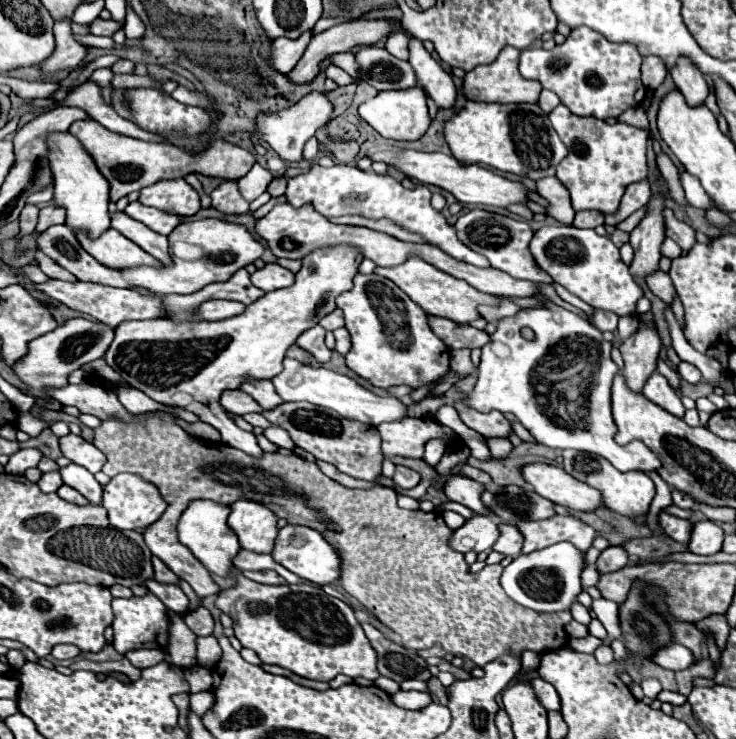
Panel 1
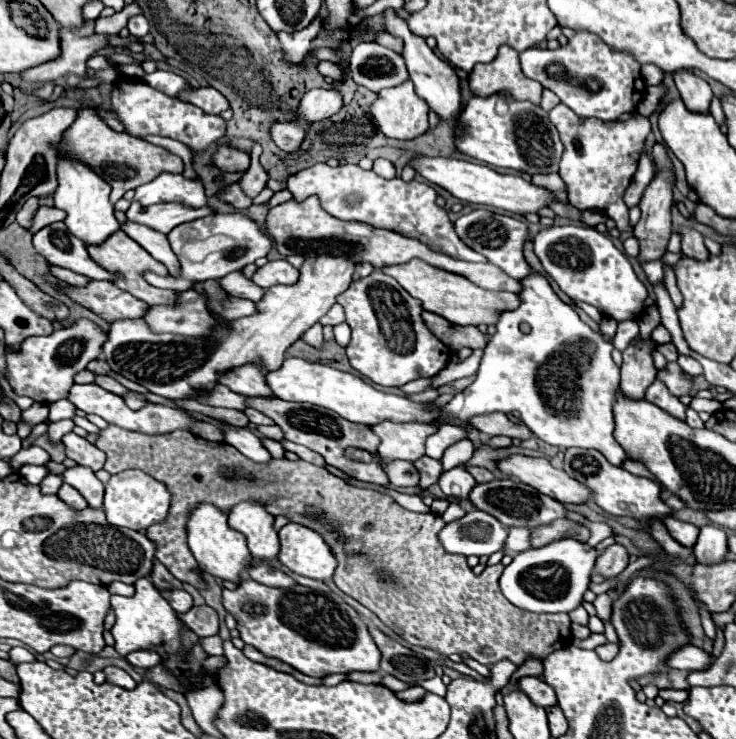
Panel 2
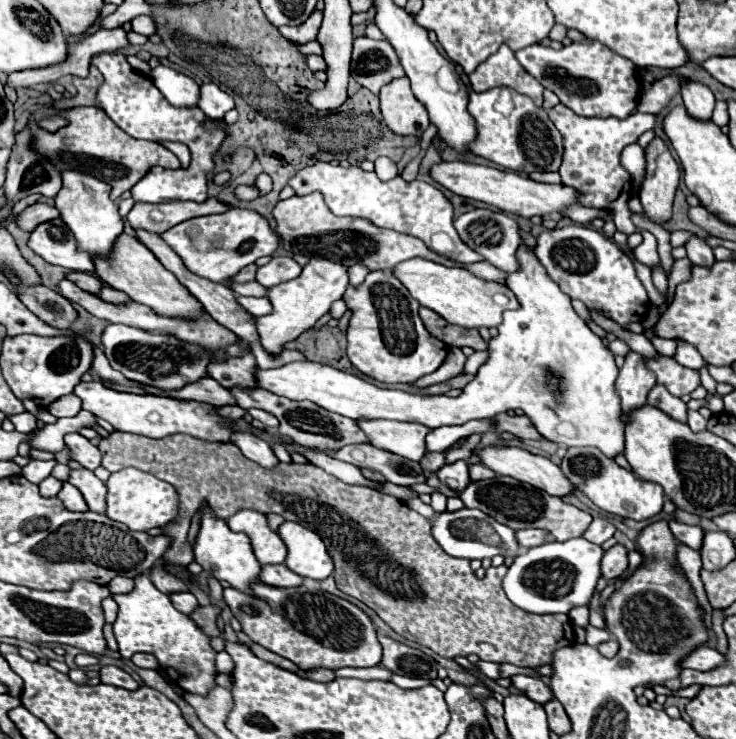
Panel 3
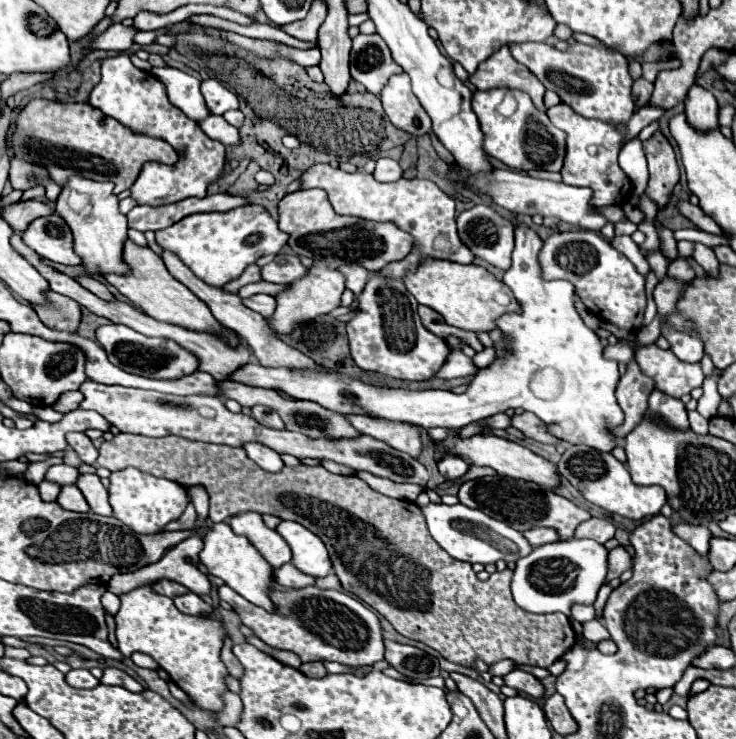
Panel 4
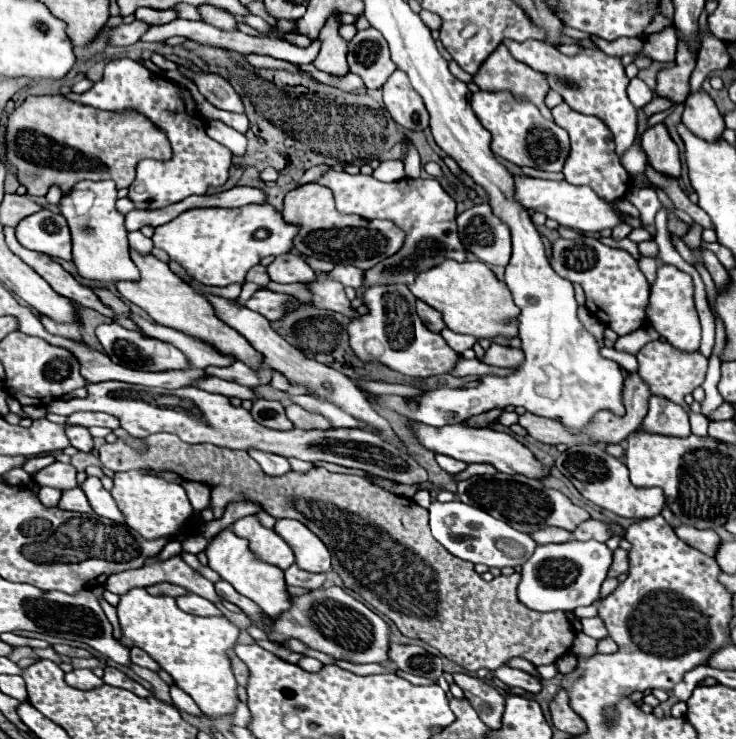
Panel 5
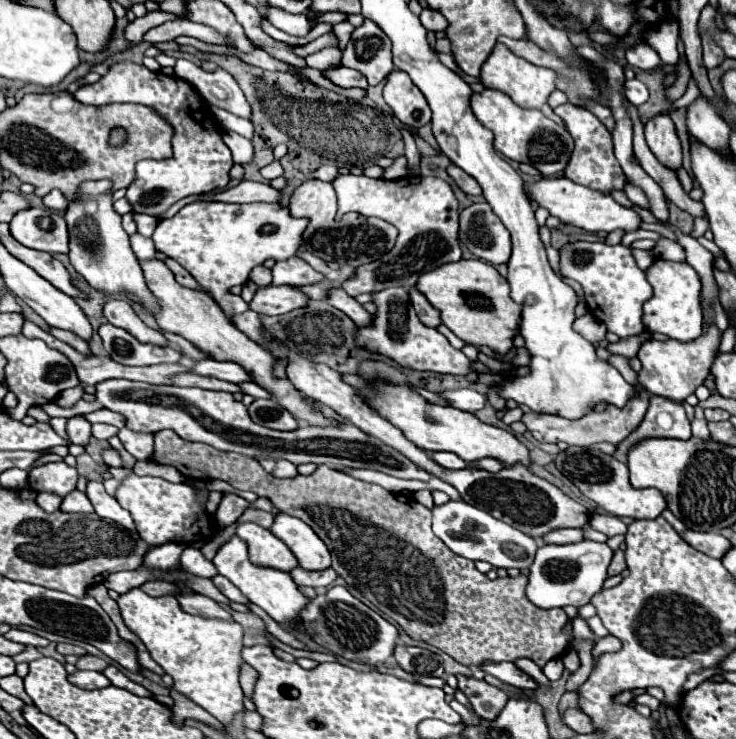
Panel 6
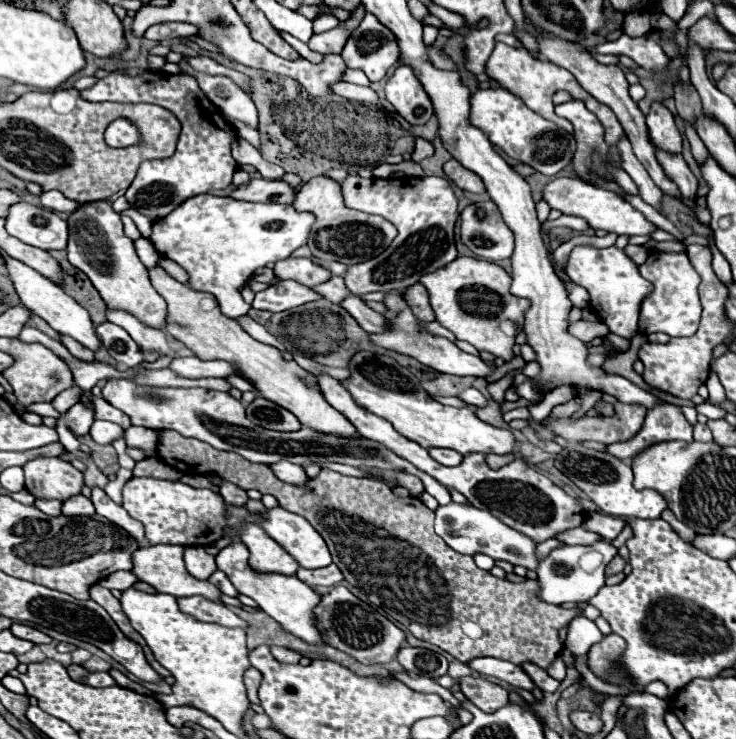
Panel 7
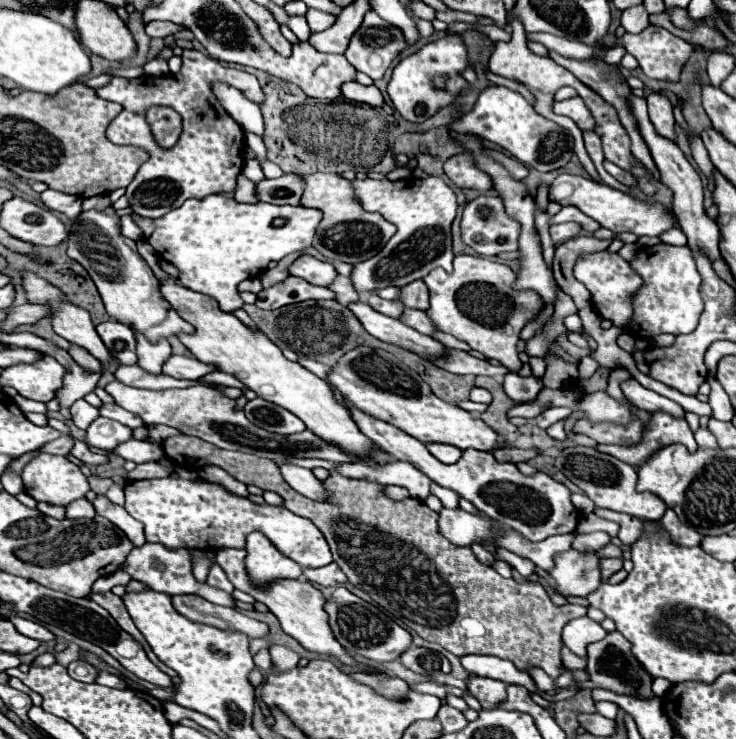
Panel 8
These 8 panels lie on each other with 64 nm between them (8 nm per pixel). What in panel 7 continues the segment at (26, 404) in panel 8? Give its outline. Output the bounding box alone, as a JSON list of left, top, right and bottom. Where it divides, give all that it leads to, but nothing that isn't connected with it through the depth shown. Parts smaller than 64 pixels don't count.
[24,404,60,418]

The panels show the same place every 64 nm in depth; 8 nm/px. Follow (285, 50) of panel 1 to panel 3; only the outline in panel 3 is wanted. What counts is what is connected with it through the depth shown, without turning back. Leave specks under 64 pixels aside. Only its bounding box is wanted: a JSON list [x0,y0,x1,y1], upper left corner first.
[278,10,322,44]

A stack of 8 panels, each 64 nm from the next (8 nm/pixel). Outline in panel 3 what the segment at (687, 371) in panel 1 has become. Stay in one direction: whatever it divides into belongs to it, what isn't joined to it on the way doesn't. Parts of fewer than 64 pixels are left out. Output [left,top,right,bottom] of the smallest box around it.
[674,338,704,370]

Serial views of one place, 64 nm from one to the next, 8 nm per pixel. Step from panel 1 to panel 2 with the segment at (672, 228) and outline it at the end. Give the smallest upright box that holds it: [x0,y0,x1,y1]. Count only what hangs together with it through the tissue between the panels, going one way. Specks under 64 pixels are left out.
[678,228,710,260]

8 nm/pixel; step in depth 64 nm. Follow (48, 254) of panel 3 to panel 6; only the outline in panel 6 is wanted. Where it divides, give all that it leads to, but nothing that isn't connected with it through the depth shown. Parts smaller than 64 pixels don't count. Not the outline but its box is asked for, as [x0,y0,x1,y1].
[10,208,68,254]

